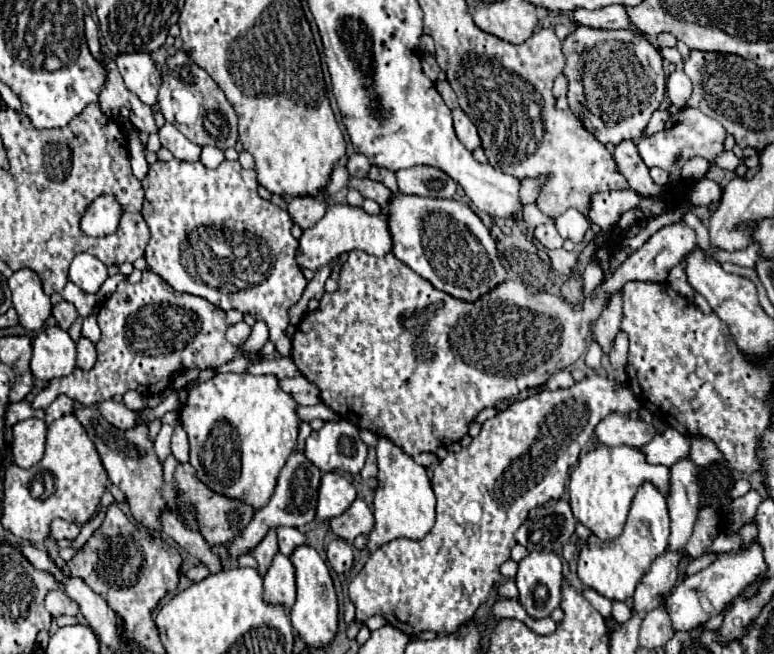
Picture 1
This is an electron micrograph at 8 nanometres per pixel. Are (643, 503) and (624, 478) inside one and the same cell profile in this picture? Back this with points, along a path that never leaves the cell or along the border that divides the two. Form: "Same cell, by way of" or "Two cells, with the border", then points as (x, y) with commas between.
Two cells, with the border (628, 516), (632, 500), (635, 498), (635, 495), (637, 494), (639, 487), (642, 487), (642, 484), (650, 483), (653, 484), (653, 487), (656, 488)

